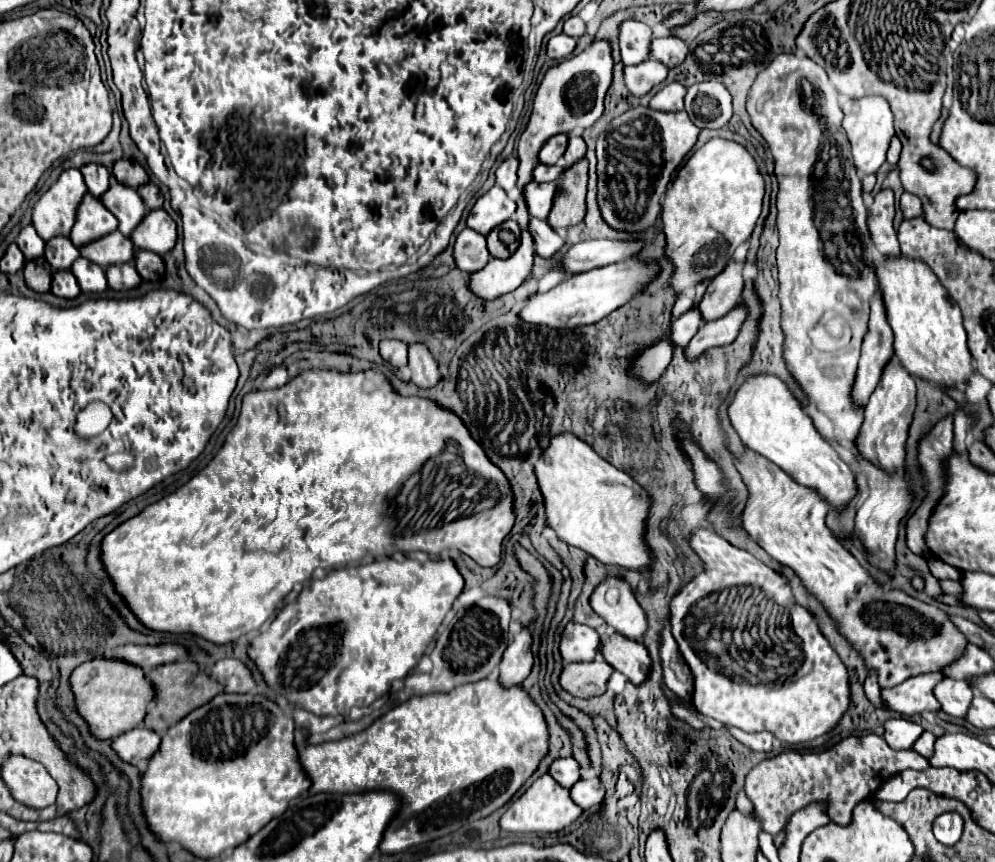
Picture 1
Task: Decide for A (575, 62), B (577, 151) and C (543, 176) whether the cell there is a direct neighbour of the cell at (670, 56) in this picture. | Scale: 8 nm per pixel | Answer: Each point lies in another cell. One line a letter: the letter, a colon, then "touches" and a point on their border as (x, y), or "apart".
A: apart
B: apart
C: apart

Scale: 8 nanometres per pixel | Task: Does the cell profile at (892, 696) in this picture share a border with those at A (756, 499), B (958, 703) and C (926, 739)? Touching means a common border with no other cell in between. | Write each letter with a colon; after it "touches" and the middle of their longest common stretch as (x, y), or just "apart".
A: touches (910, 676)
B: touches (935, 696)
C: apart

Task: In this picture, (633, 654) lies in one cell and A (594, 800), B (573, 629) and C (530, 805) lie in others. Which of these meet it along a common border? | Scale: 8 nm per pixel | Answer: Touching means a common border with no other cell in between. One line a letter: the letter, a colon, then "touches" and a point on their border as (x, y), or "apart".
A: apart
B: touches (599, 644)
C: apart

